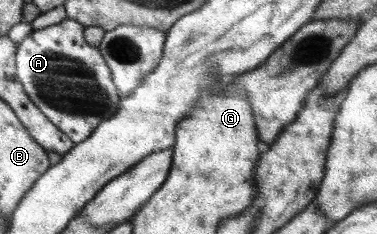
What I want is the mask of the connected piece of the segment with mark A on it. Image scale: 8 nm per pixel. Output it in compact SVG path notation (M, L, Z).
M67 19L62 21L61 24L52 25L50 28L33 30L32 34L28 34L20 43L17 43L17 77L21 80L22 85L25 88L25 92L28 94L30 101L34 102L34 105L38 106L38 109L45 113L45 116L49 118L54 125L58 126L65 134L67 134L75 143L84 141L87 137L90 137L97 129L97 125L104 120L109 120L120 107L120 94L117 92L117 86L113 82L112 70L109 68L108 63L105 61L104 55L100 52L97 46L91 46L89 42L85 40L85 27L78 21Z

